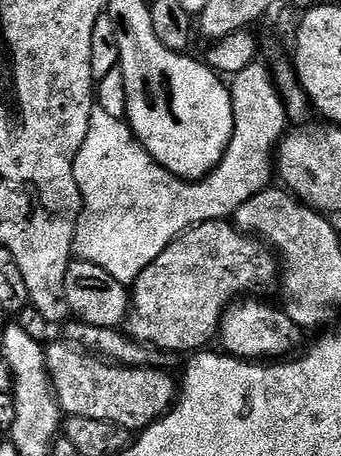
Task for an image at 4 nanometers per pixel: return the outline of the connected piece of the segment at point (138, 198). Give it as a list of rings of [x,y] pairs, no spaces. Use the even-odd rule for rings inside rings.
[[[255,61],[248,65],[248,69],[240,69],[240,73],[232,77],[229,88],[234,110],[234,132],[230,144],[226,146],[218,166],[202,179],[193,181],[182,179],[159,165],[144,150],[125,118],[112,117],[97,105],[92,109],[88,137],[84,137],[84,145],[80,145],[80,153],[74,162],[74,176],[82,194],[82,215],[74,234],[74,255],[81,262],[96,265],[104,269],[104,273],[116,277],[116,281],[132,285],[179,235],[201,223],[229,220],[244,201],[250,201],[256,193],[271,186],[270,173],[272,177],[276,148],[288,130],[286,106],[274,85],[271,68],[261,67],[261,62]]]

